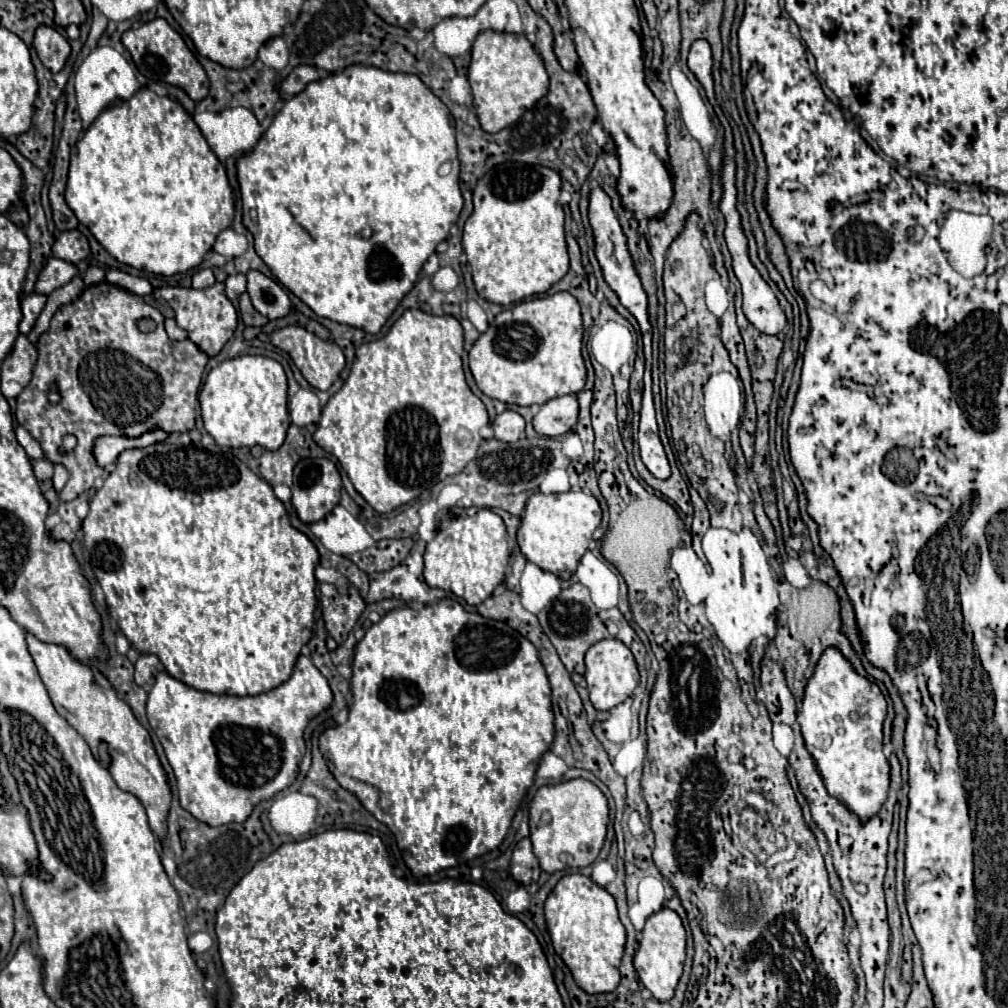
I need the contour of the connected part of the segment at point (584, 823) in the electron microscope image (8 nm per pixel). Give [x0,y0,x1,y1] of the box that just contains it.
[529,779,609,873]

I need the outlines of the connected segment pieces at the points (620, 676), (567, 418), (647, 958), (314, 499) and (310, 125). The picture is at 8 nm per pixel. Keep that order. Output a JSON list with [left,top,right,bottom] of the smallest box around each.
[[585,639,639,711],[533,395,577,437],[633,909,685,1003],[293,459,341,523],[237,65,463,333]]

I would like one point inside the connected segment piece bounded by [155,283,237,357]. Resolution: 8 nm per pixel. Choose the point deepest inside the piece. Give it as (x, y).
(207, 315)

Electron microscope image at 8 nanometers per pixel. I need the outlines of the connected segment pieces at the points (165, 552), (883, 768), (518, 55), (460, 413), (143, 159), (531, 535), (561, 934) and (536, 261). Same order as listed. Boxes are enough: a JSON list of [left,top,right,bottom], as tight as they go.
[[81,433,319,695],[797,649,889,819],[467,31,549,133],[313,309,489,513],[67,89,233,275],[517,491,601,579],[545,873,625,993],[462,163,569,305]]

